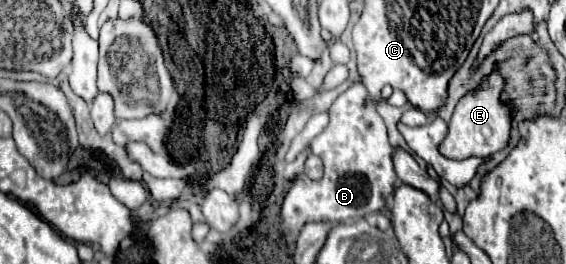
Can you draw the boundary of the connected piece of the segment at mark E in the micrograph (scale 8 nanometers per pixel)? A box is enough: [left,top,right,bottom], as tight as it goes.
[439,71,509,159]

